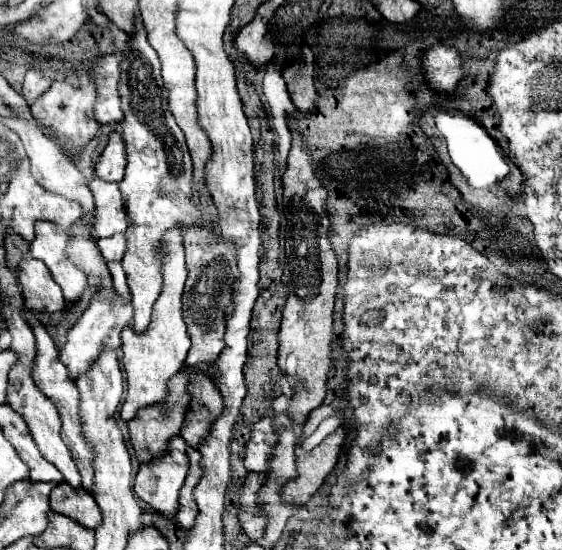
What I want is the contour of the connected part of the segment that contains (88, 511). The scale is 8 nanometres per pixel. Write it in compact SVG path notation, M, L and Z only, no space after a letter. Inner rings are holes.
M59 483L51 491L51 511L81 523L85 529L91 529L91 531L103 523L103 517L95 499L85 489L77 491L67 483Z

